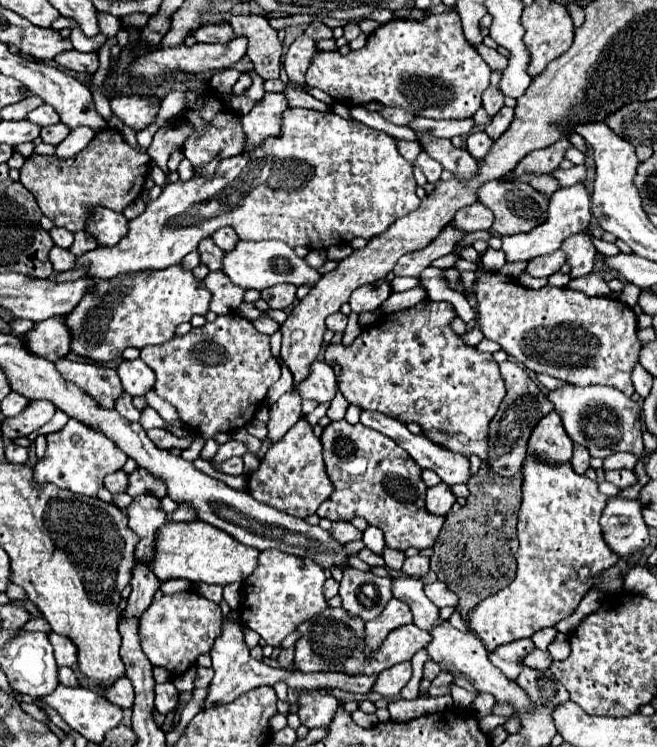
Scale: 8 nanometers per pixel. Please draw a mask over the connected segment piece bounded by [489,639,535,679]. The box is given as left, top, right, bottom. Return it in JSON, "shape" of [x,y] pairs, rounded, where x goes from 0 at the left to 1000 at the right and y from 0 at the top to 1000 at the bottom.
{"shape":[[[787,855],[787,858],[775,861],[775,863],[756,866],[750,874],[744,874],[744,882],[775,909],[784,909],[793,901],[796,880],[805,877],[811,869],[814,869],[814,861],[808,855]]]}

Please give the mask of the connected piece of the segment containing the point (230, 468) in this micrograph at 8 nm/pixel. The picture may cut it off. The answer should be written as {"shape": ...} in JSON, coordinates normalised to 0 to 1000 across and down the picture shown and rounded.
{"shape":[[[370,612],[346,614],[346,617],[336,620],[330,628],[339,631],[339,633],[349,633],[349,636],[370,636]]]}

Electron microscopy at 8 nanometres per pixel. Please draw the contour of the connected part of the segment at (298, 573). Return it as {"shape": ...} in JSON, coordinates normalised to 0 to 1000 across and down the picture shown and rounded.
{"shape":[[[406,735],[394,743],[394,759],[373,778],[373,802],[367,831],[373,839],[391,845],[409,863],[425,863],[449,839],[498,813],[492,797],[495,767],[470,746],[446,746],[440,740]]]}

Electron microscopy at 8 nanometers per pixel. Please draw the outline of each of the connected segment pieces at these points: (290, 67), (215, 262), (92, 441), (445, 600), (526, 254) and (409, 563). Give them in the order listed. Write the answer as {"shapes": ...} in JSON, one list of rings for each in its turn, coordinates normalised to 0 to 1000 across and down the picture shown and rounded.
{"shapes":[[[[455,47],[449,52],[449,58],[437,66],[434,76],[431,76],[431,90],[434,90],[434,98],[440,103],[440,111],[452,111],[458,116],[458,122],[476,127],[479,133],[504,141],[510,138],[510,133],[495,133],[498,127],[486,119],[473,119],[467,111],[464,111],[464,95],[470,90],[470,82],[476,79],[476,74],[482,71],[479,66],[479,55],[464,50],[464,47]]],[[[315,317],[312,323],[306,323],[306,328],[300,331],[300,336],[303,336],[303,344],[306,344],[306,352],[309,352],[309,355],[315,355],[321,363],[333,360],[339,336],[324,325],[321,317]]],[[[105,561],[105,566],[78,582],[72,582],[72,604],[68,612],[56,617],[50,625],[56,647],[81,647],[87,652],[99,652],[120,663],[148,663],[157,655],[157,639],[181,631],[190,622],[193,612],[148,574],[135,574],[135,569],[123,569],[123,564]]],[[[662,778],[662,780],[656,780],[656,783],[647,783],[647,797],[650,797],[650,799],[653,799],[653,802],[668,813],[668,815],[677,813],[677,810],[693,813],[696,805],[699,805],[696,794],[683,791],[680,783],[671,780],[671,778]]],[[[890,248],[860,250],[860,253],[851,253],[848,258],[842,258],[836,264],[830,299],[811,304],[805,312],[787,312],[787,315],[763,317],[766,336],[772,341],[772,349],[805,349],[811,344],[823,344],[823,341],[848,336],[854,331],[854,325],[869,315],[893,312],[896,299],[900,299],[900,272],[896,272],[896,258],[893,258]]],[[[632,743],[632,746],[619,746],[613,754],[613,767],[623,772],[644,772],[653,767],[653,746],[644,743]]]]}

